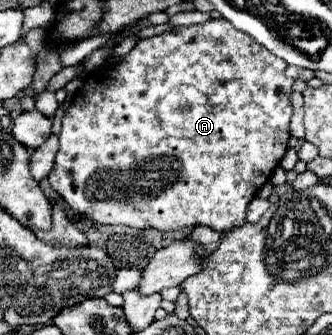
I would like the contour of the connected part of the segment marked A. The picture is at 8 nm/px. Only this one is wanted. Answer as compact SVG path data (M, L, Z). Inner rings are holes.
M209 20L205 24L193 24L187 28L179 28L175 32L165 32L147 40L139 40L139 44L123 58L121 64L111 66L105 64L103 68L91 72L81 90L75 94L73 106L63 116L63 130L59 134L61 148L55 156L55 166L49 174L49 184L55 192L61 194L61 198L77 212L85 214L87 218L99 222L99 224L125 224L131 228L157 228L163 232L171 230L183 230L187 226L213 226L215 230L227 230L233 226L245 224L245 212L249 202L257 196L257 190L271 180L271 174L275 166L281 162L287 140L289 140L289 118L293 112L293 106L289 102L289 92L293 86L293 80L285 76L287 64L281 62L275 54L269 54L269 50L257 46L249 34L235 30L231 22Z

